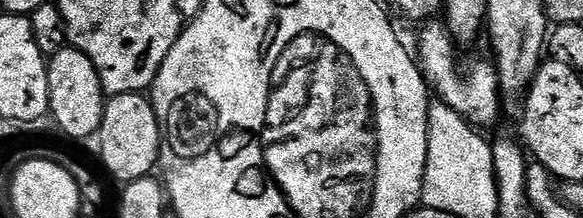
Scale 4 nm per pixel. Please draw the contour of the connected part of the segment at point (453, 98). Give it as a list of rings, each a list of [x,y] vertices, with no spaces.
[[[428,22],[418,32],[418,63],[420,71],[426,77],[439,99],[450,106],[463,119],[473,126],[492,124],[500,116],[500,79],[496,76],[495,63],[476,60],[469,68],[460,69],[456,65],[456,48],[452,35],[443,23]]]

